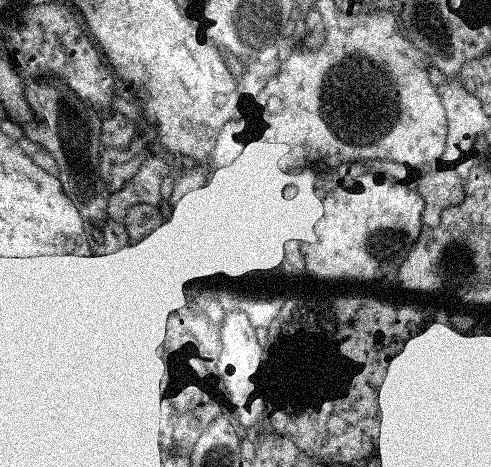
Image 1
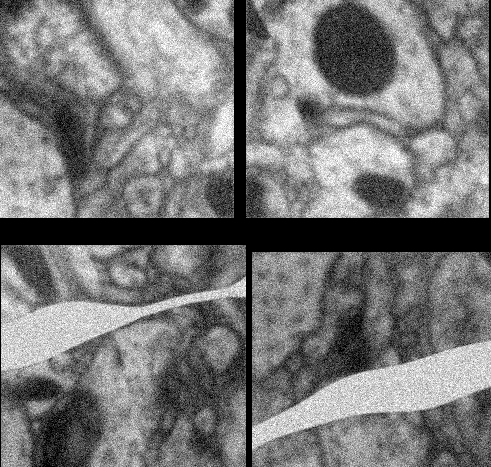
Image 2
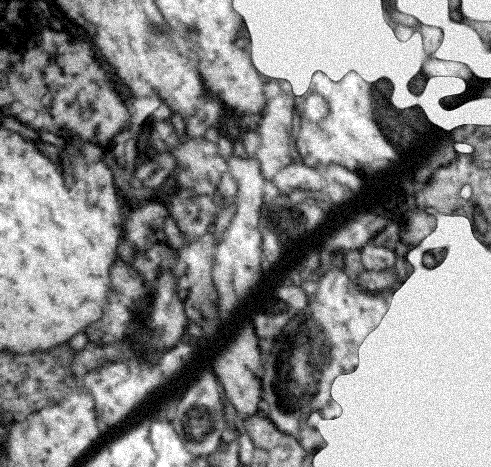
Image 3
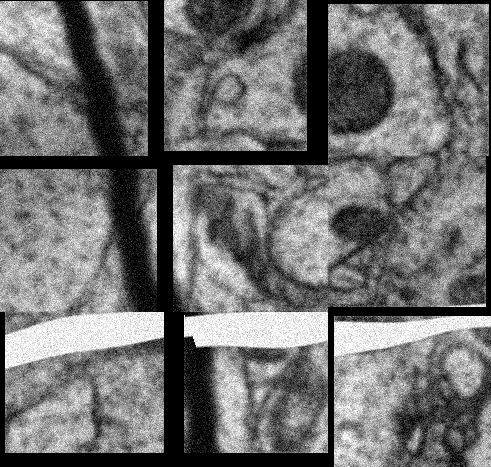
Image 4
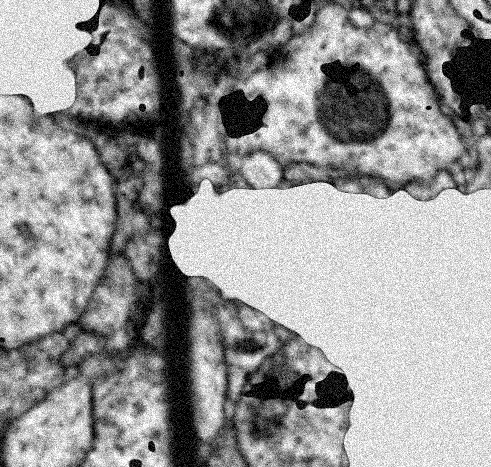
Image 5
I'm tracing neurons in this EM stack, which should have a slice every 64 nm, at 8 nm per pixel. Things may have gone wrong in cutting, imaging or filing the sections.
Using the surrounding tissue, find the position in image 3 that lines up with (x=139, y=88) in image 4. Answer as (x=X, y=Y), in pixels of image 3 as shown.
(x=228, y=103)

